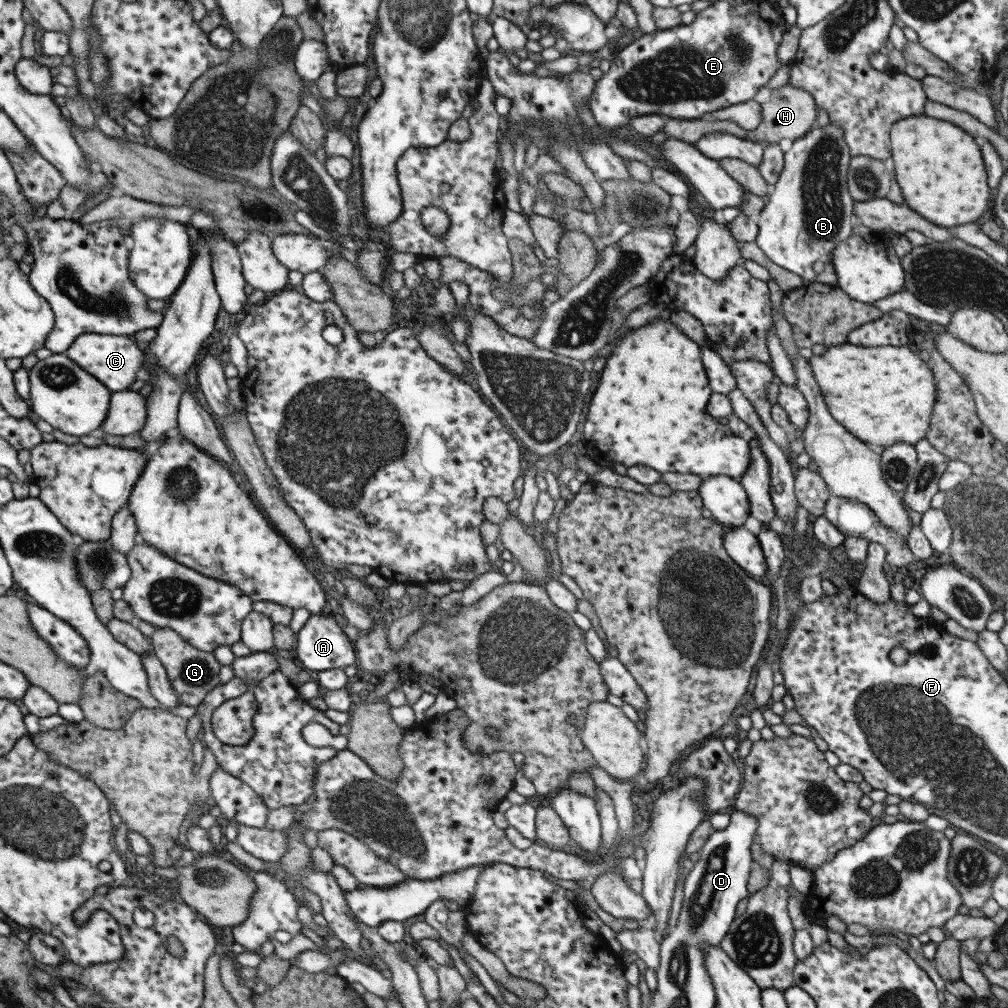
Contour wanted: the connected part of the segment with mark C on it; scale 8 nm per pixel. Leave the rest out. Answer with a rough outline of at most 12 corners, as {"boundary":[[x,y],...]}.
{"boundary":[[83,333],[64,352],[110,393],[142,365],[130,336]]}

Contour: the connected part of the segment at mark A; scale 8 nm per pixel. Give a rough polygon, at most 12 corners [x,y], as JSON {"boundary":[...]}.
{"boundary":[[328,611],[309,616],[295,656],[309,672],[356,664]]}

